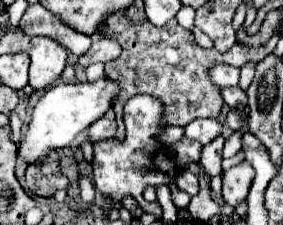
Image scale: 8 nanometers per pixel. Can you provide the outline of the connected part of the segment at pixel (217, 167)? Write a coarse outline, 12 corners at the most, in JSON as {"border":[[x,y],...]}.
{"border":[[224,137],[204,145],[200,165],[214,177],[222,175]]}

